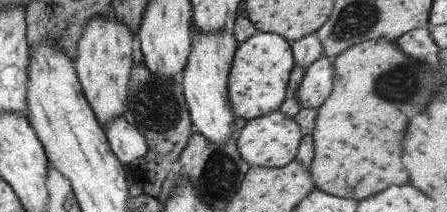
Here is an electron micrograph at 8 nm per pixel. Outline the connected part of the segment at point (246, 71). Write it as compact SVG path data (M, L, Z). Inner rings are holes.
M256 31L251 38L239 44L228 77L229 106L232 106L233 114L237 118L245 118L247 121L256 119L277 111L277 108L284 104L283 100L285 100L285 88L287 88L287 82L289 82L289 74L293 70L293 64L296 63L293 62L293 55L288 39L278 34Z

